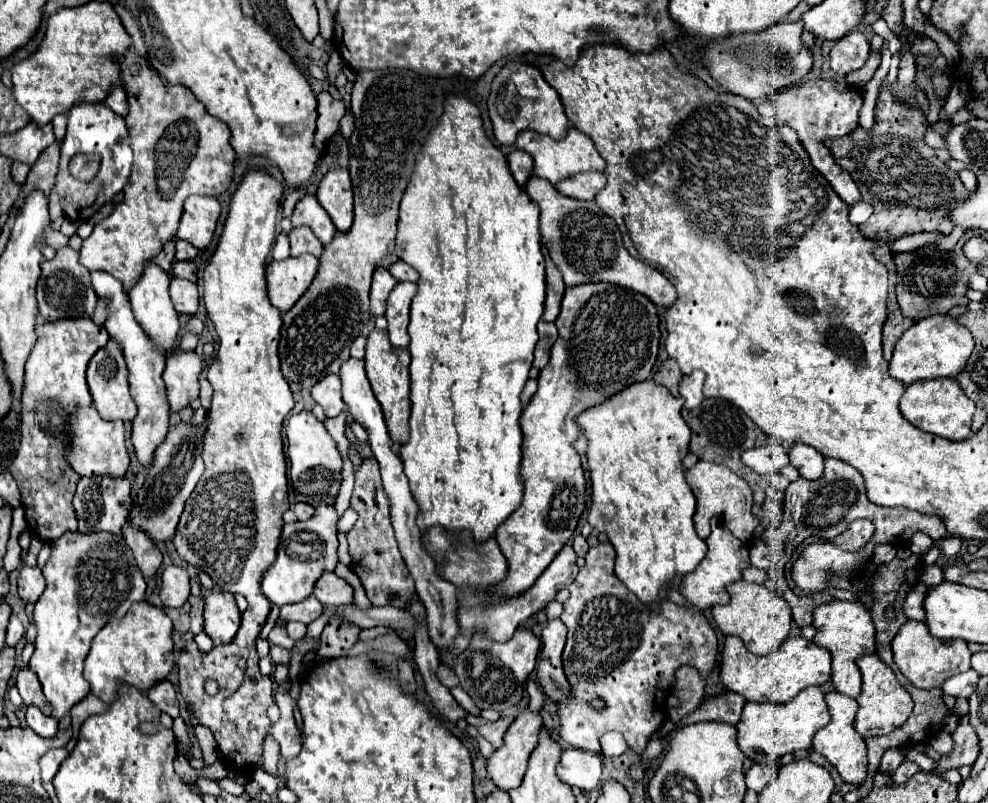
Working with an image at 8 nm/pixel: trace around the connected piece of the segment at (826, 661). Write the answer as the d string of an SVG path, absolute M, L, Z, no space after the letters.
M726 636L720 660L720 682L754 702L786 702L808 686L822 686L830 680L830 652L802 636L790 636L768 656L750 654L738 636Z

